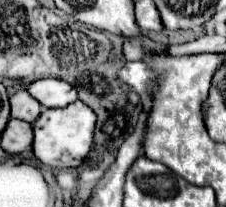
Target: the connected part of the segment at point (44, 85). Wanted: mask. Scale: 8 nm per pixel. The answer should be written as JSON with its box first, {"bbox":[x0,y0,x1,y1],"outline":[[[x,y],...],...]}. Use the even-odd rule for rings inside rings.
{"bbox":[27,79,77,107],"outline":[[[39,79],[33,81],[27,91],[35,97],[43,107],[63,107],[77,99],[77,91],[59,79]]]}

